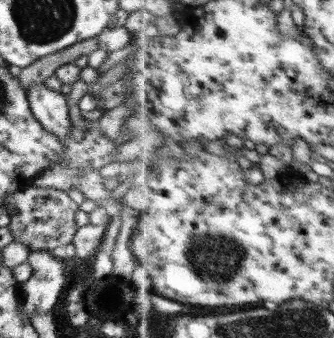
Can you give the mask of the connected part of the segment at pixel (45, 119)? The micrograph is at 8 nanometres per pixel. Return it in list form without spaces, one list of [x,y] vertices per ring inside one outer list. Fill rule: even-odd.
[[[44,82],[33,84],[27,91],[29,107],[33,117],[44,127],[44,130],[55,134],[64,143],[69,138],[70,110],[66,104],[64,91],[48,89]]]

